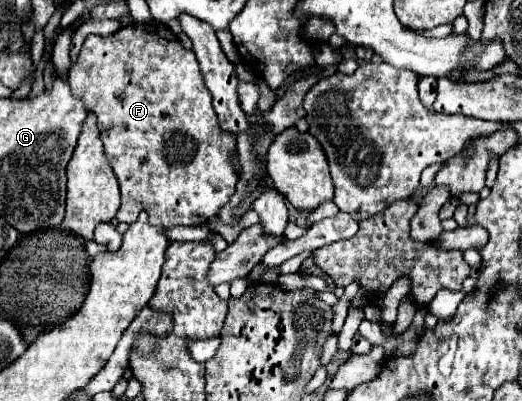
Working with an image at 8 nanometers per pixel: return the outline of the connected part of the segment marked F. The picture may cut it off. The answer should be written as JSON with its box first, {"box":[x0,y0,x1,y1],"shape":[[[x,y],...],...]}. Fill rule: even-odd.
{"box":[69,22,237,226],"shape":[[[137,22],[109,36],[89,34],[77,64],[69,70],[69,86],[73,96],[97,114],[107,158],[121,184],[121,206],[115,216],[119,222],[131,224],[141,210],[147,210],[155,226],[197,226],[217,216],[219,208],[229,202],[237,184],[237,172],[231,162],[235,134],[221,130],[195,52],[183,48],[167,24]]]}

